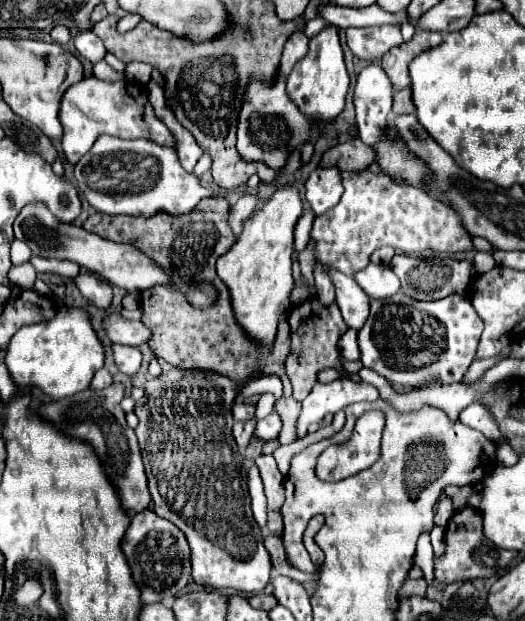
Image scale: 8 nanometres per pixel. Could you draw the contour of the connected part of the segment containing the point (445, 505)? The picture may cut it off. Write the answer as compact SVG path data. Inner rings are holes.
M442 497L442 499L438 501L438 507L436 507L436 515L434 515L434 525L438 525L438 527L446 527L448 519L452 517L452 513L454 513L452 501L450 501L448 497Z

